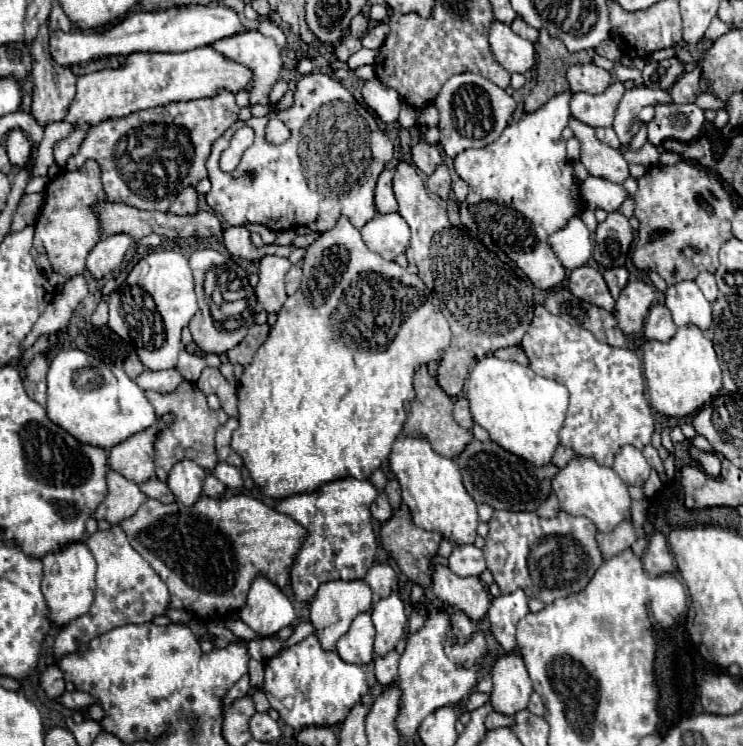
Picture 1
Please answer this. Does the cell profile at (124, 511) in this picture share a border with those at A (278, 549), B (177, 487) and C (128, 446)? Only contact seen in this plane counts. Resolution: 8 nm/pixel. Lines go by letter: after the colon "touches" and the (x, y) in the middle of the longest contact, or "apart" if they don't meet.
A: touches (134, 513)
B: apart
C: touches (123, 476)

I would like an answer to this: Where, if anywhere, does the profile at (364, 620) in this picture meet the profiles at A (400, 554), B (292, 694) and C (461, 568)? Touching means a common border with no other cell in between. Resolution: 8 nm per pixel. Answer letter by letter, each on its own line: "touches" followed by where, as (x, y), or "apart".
A: apart
B: touches (347, 661)
C: apart

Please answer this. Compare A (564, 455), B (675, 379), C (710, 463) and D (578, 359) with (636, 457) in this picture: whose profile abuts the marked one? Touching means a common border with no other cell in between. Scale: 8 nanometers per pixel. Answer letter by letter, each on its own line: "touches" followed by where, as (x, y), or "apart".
A: apart
B: apart
C: apart
D: touches (624, 445)

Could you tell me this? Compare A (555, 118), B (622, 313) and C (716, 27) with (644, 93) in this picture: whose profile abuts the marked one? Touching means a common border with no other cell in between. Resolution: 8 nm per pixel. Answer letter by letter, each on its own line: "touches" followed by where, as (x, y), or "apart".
A: apart
B: apart
C: apart

